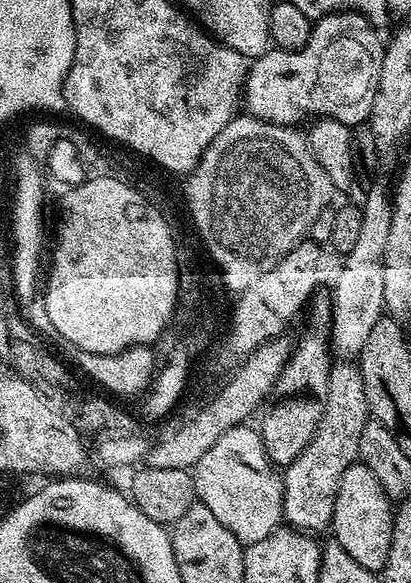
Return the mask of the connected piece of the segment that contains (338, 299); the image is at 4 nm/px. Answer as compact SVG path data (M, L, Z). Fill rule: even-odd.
M374 182L366 190L366 199L360 202L363 223L356 248L341 259L342 267L338 270L338 279L332 289L332 319L330 321L330 340L335 351L342 356L361 355L364 340L375 326L376 320L384 316L384 268L382 257L388 244L388 232L392 228L394 203L391 191L386 190L382 182Z

